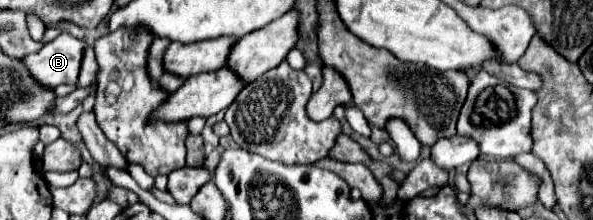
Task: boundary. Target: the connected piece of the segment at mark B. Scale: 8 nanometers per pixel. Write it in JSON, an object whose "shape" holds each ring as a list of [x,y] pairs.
{"shape":[[[59,34],[47,42],[39,52],[21,58],[33,80],[43,88],[57,88],[59,84],[77,84],[85,44],[71,34]]]}

